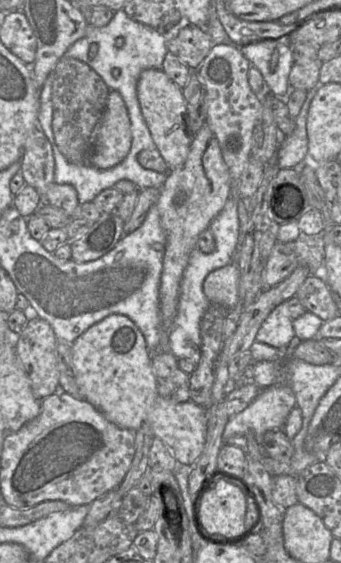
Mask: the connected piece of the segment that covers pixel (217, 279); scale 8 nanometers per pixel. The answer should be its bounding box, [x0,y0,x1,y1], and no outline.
[203,263,240,310]

